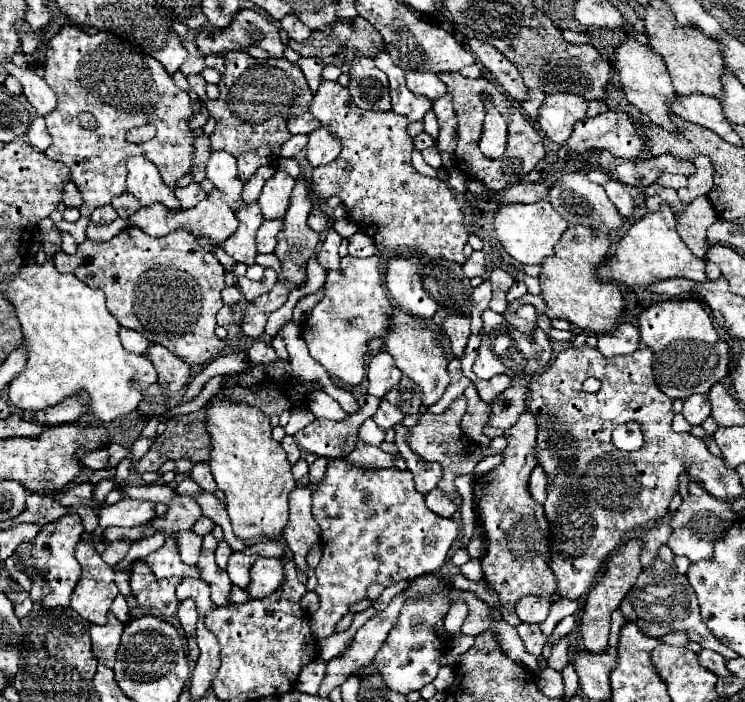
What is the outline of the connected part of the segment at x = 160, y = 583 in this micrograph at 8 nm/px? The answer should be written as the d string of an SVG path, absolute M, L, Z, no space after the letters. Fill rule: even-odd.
M135 561L129 569L129 583L139 607L163 619L171 619L177 613L179 601L175 597L175 589L181 583L181 577L155 579L145 561Z

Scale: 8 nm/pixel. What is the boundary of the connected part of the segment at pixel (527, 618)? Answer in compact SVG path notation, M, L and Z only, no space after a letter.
M523 597L519 603L517 603L517 609L515 613L519 615L519 619L523 623L543 623L549 615L549 607L551 603L547 599L541 599L541 597Z

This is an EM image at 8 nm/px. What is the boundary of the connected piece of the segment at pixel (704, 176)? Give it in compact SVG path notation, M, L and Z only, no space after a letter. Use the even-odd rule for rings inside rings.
M695 157L693 163L695 163L695 173L689 177L687 187L677 191L679 197L687 203L699 195L707 195L713 187L713 175L715 175L715 167L711 165L709 157Z

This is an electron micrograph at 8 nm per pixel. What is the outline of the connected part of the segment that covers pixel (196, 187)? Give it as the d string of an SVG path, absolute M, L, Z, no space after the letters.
M189 183L187 187L177 187L175 189L175 195L179 197L181 201L181 209L191 209L195 207L199 201L203 201L203 197L207 195L203 191L203 187L199 183Z

